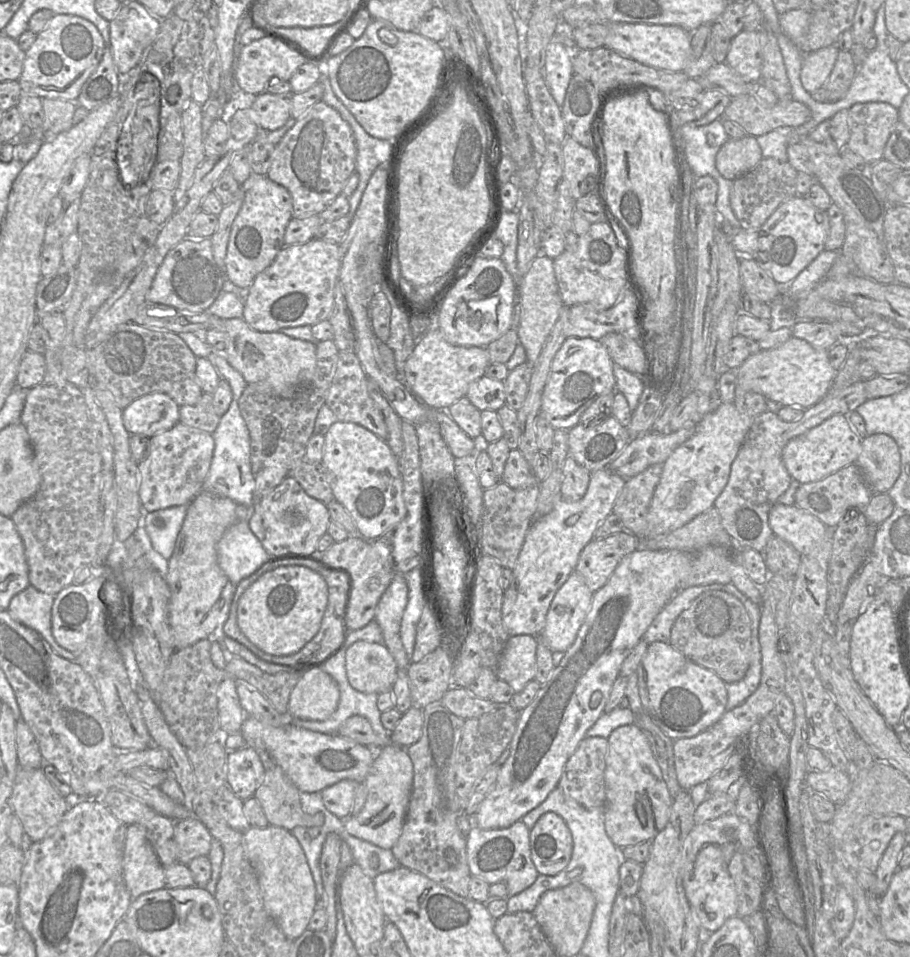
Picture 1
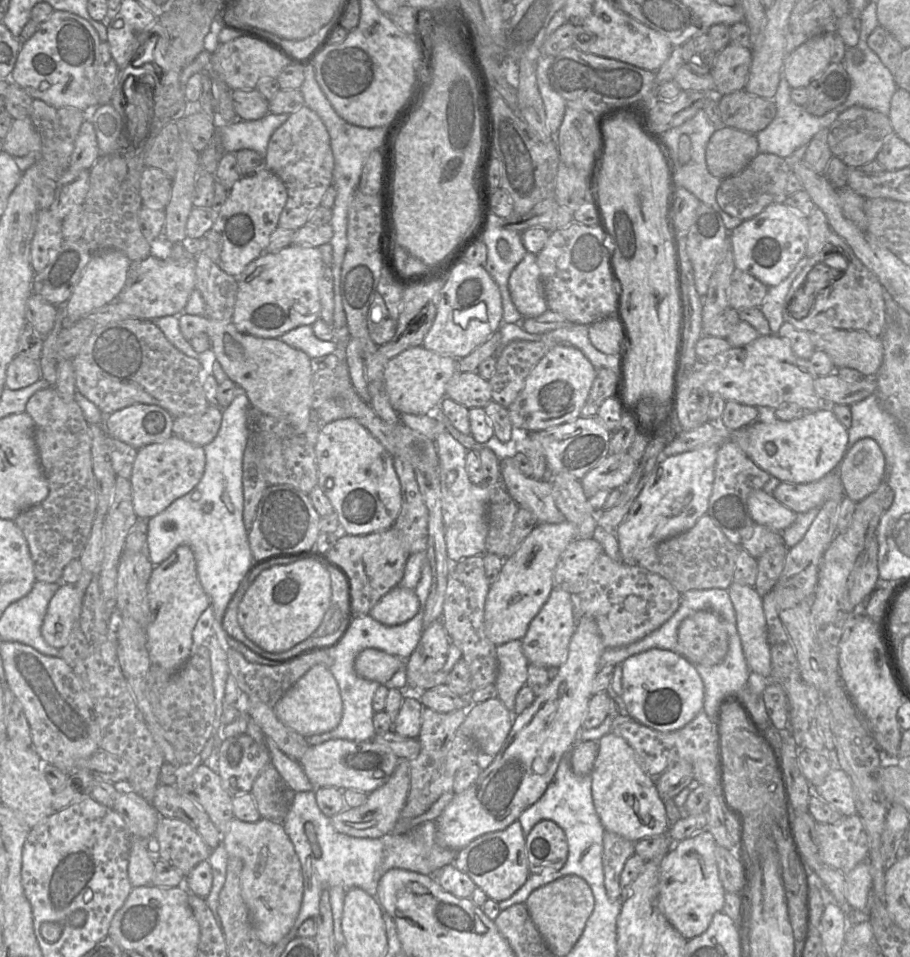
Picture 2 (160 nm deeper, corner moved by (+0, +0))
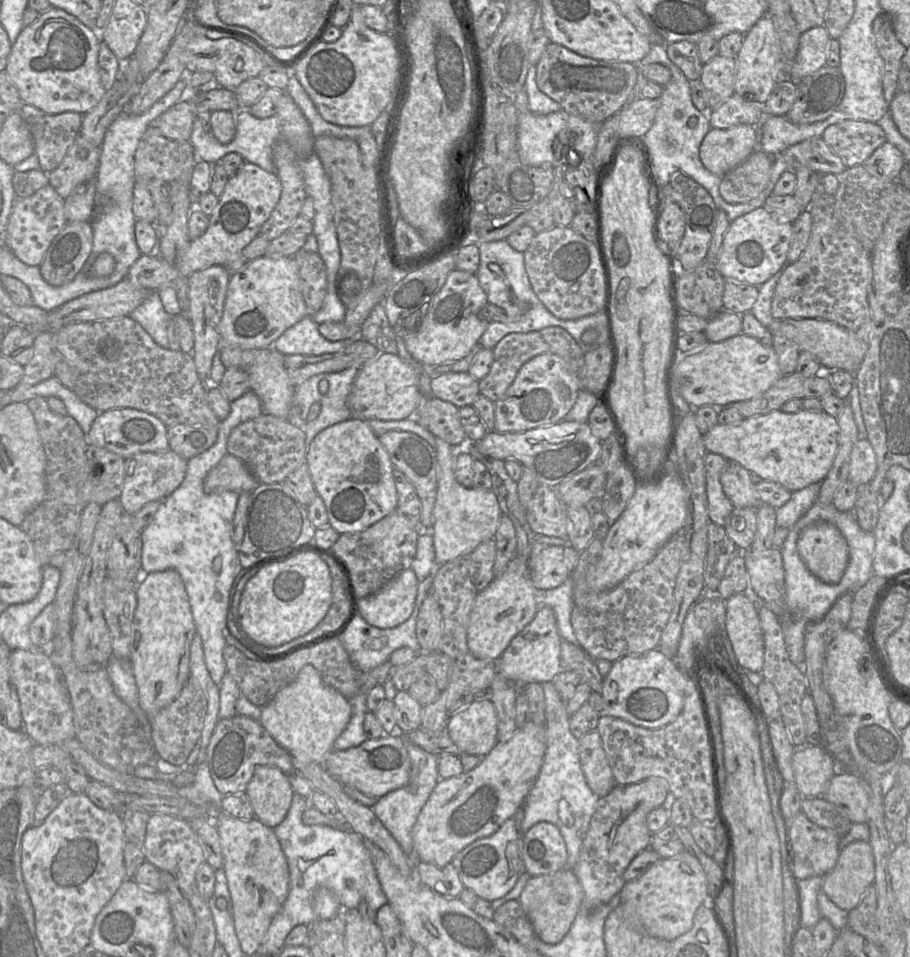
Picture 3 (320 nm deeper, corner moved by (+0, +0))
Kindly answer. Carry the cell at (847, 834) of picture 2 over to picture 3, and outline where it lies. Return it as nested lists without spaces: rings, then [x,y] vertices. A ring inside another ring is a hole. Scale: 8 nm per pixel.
[[[803,813],[786,822],[790,869],[797,880],[825,876],[835,866],[840,836],[812,823]]]

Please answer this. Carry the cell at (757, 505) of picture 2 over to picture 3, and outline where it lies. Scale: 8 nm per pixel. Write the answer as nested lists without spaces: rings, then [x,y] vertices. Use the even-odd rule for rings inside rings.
[[[729,461],[721,474],[721,484],[725,495],[734,507],[756,509],[761,501],[751,481],[749,470],[735,461]]]

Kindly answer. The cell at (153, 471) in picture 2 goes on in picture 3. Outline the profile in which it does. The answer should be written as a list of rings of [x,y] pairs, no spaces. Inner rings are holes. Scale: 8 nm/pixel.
[[[171,449],[162,452],[142,452],[125,458],[125,478],[119,502],[123,511],[134,515],[145,504],[164,500],[182,483],[187,469],[187,462]]]

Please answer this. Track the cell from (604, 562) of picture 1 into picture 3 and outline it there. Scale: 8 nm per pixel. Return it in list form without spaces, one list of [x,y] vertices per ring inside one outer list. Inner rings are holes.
[[[532,535],[532,550],[528,559],[528,566],[530,570],[530,578],[536,589],[545,591],[560,586],[568,577],[570,577],[575,570],[576,564],[579,559],[580,552],[575,550],[570,544],[564,546],[533,543]]]

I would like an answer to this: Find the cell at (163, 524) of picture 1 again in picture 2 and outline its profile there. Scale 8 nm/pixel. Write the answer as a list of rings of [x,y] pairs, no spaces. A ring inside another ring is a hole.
[[[237,385],[233,401],[222,409],[222,422],[216,437],[204,446],[206,465],[199,483],[186,495],[176,499],[164,511],[147,520],[148,535],[146,546],[149,560],[156,566],[165,561],[177,547],[186,545],[193,552],[196,571],[202,588],[211,600],[215,621],[213,634],[204,641],[210,652],[210,665],[214,689],[215,719],[220,719],[223,710],[223,698],[225,686],[229,675],[226,646],[223,644],[224,633],[221,628],[226,608],[237,591],[244,573],[249,564],[254,560],[248,542],[248,531],[243,523],[243,486],[242,486],[242,462],[247,438],[247,409],[250,401],[244,388]],[[206,505],[212,505],[210,512],[204,510]]]

